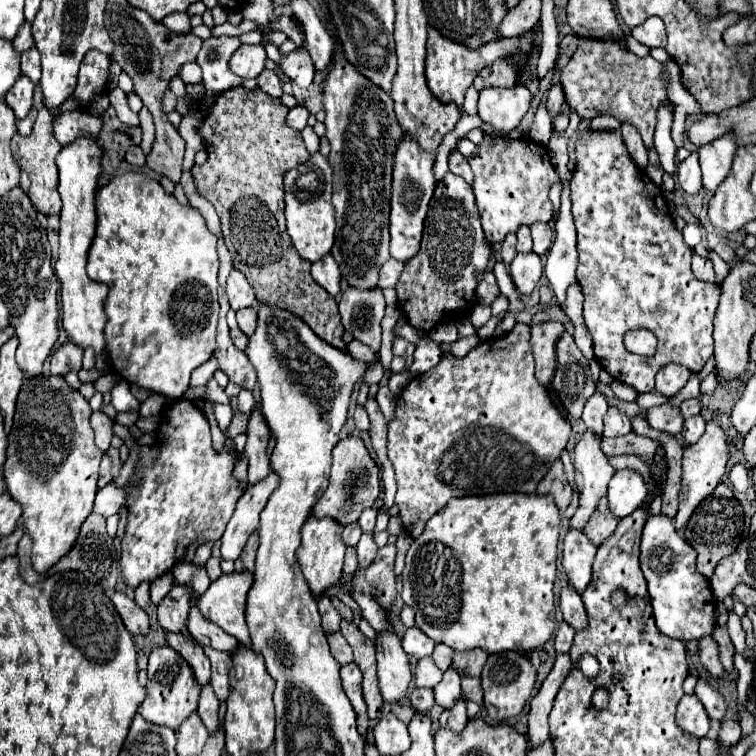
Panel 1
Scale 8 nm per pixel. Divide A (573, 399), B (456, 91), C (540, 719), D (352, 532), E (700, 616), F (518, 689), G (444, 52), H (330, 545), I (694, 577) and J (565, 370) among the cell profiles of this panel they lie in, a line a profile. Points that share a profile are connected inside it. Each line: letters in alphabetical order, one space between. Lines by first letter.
A J
B G
C
D
E I
F
H

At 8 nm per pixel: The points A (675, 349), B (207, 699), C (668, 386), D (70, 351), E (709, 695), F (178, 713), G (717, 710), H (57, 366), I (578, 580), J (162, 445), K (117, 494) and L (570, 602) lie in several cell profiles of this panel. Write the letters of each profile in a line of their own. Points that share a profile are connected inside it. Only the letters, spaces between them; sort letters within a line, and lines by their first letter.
A
B
C
D H
E G
F
I
J
K
L

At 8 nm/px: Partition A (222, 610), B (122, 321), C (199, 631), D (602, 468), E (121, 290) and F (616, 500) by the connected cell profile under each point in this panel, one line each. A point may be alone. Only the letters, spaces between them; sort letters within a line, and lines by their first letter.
A
B E
C
D
F

